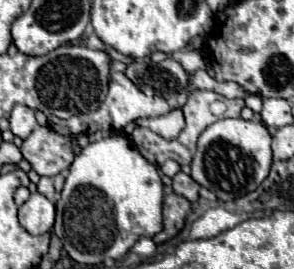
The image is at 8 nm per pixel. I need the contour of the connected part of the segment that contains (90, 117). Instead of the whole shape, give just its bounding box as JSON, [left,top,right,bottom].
[49,72,169,136]

